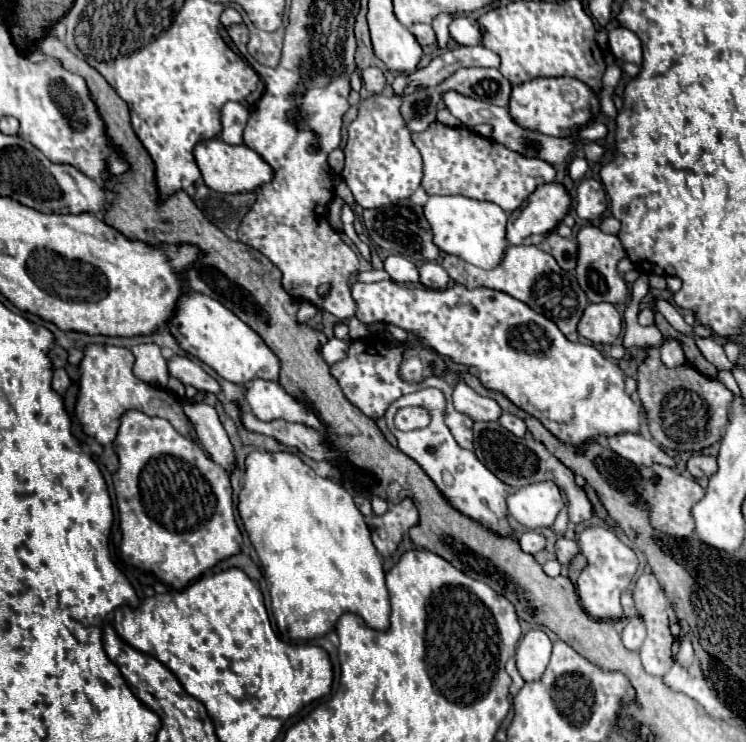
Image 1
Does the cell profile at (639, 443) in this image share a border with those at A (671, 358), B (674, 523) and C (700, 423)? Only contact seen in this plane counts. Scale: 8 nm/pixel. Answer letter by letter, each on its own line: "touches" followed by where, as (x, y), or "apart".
A: apart
B: touches (659, 464)
C: touches (657, 442)

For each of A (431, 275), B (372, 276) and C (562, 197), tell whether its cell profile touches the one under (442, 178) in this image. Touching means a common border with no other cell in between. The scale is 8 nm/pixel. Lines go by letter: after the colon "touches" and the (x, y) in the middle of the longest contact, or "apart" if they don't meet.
A: apart
B: apart
C: touches (530, 194)

